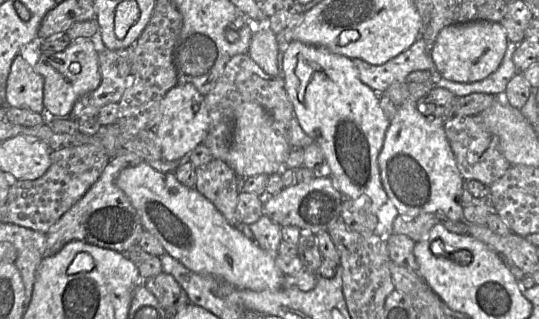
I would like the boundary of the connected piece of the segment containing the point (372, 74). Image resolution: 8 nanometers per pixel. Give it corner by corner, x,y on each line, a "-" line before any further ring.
420,37
408,49
382,65
372,65
359,58
354,58
352,61
357,68
361,82
369,86
376,93
382,93
394,82
406,81
407,76
413,71
436,70
430,56
430,46

